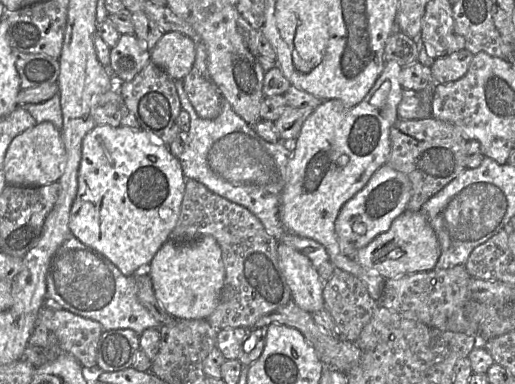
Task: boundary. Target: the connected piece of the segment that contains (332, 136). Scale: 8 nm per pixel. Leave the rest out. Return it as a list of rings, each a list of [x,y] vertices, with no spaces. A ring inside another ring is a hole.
[[[386,61],[382,72],[365,97],[351,108],[338,99],[322,101],[309,115],[289,149],[292,157],[287,165],[287,182],[280,201],[279,216],[283,226],[291,233],[320,243],[328,253],[330,263],[350,273],[365,285],[371,298],[380,301],[386,279],[358,264],[353,257],[341,253],[335,232],[335,221],[343,205],[368,183],[371,176],[386,162],[391,152],[390,131],[399,120],[397,108],[402,99],[403,87],[399,75],[402,66]]]

